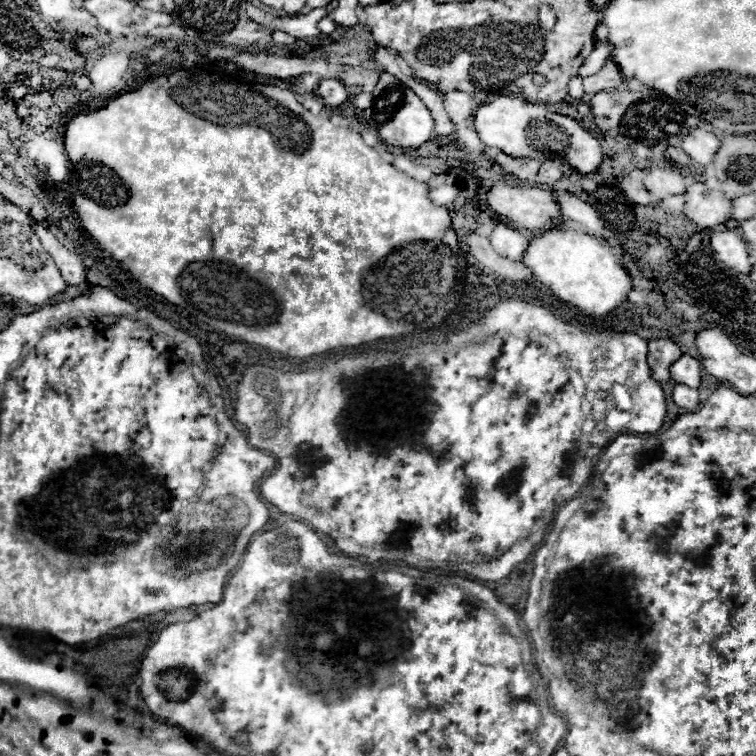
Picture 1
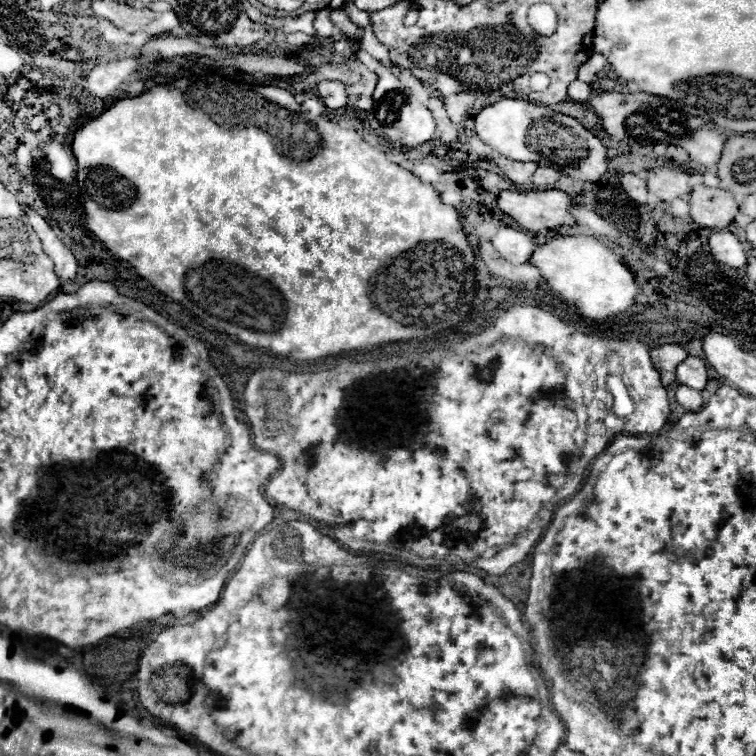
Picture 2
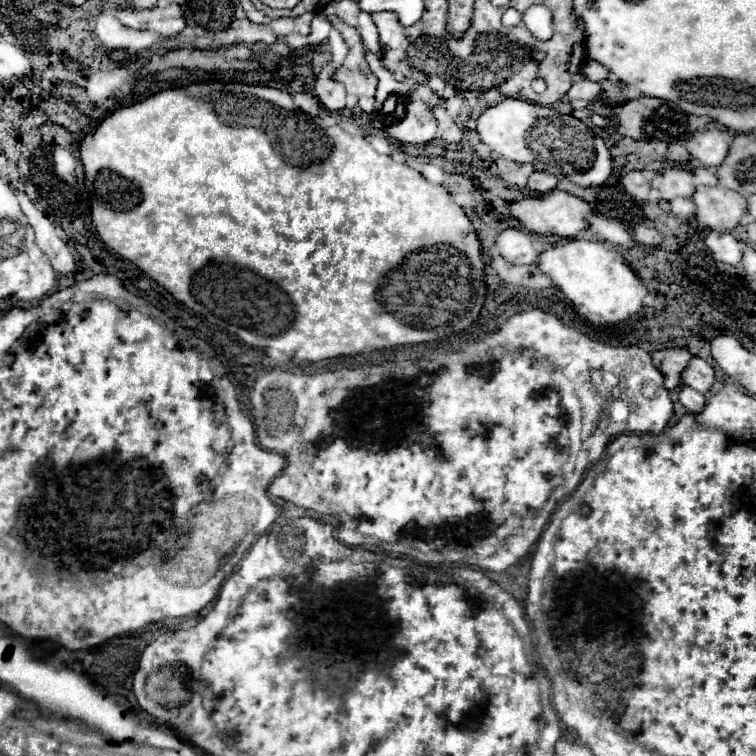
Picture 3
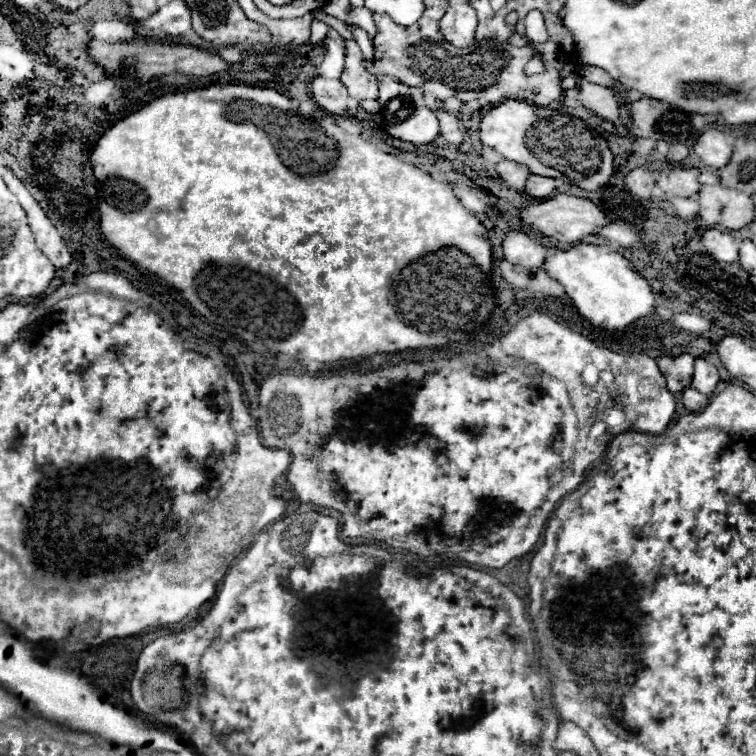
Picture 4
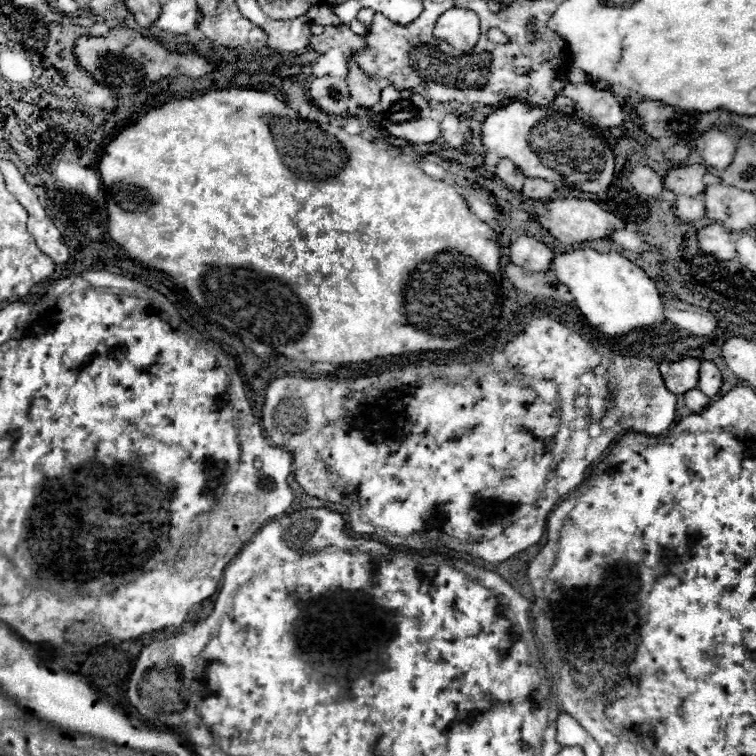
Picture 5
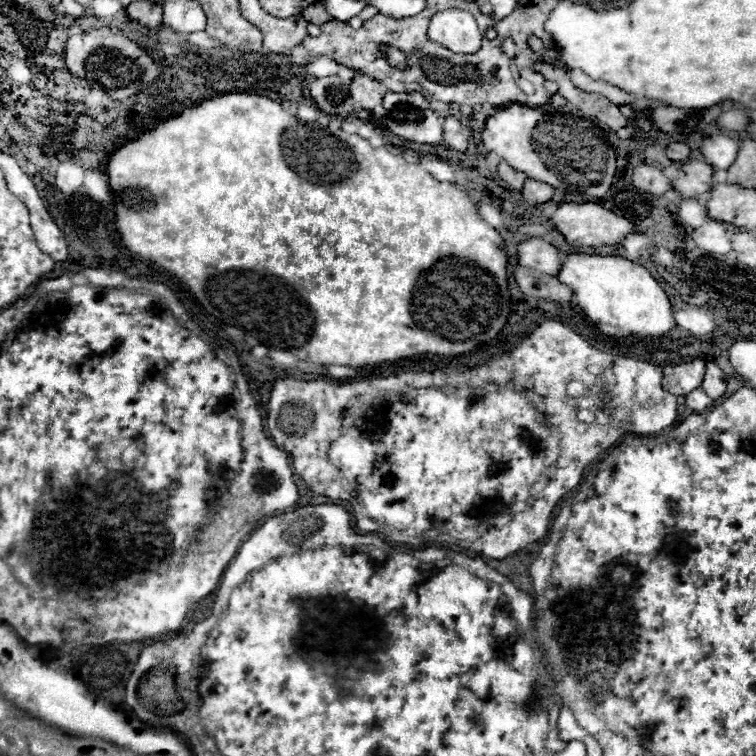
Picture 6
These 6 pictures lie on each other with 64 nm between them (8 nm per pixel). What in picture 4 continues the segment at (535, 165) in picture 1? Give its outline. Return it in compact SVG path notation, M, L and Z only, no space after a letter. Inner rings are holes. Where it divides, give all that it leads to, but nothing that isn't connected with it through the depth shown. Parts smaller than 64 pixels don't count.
M500 160L498 166L496 166L496 172L498 176L514 190L524 190L524 184L526 184L526 178L530 176L528 168L522 166L522 164L514 164L510 160Z

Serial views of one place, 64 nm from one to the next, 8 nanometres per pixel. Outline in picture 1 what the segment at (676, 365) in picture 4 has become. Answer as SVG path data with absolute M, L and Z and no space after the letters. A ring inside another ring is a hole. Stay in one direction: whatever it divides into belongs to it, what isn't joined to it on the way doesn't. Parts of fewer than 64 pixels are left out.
M650 340L648 342L648 364L658 382L668 382L670 364L678 360L684 352L676 344L668 344L668 340Z

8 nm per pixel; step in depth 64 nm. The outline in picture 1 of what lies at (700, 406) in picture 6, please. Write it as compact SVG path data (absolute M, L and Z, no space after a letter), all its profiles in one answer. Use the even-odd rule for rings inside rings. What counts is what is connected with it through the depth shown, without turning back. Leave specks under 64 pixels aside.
M676 384L674 392L672 392L672 398L678 406L686 408L688 412L694 412L700 408L700 396L698 396L698 390L690 388L690 386L684 386L684 384Z

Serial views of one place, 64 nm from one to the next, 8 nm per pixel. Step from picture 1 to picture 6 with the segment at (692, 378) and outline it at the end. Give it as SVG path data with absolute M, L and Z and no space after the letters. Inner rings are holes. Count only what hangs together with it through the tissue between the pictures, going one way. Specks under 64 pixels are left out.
M706 362L706 374L704 374L704 382L702 382L700 388L706 394L710 394L710 398L714 398L714 400L724 396L724 392L726 392L724 372L714 362Z

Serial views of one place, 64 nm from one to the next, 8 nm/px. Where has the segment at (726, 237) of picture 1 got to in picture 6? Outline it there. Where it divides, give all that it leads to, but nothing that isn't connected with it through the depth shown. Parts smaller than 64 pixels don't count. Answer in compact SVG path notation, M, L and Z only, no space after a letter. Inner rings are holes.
M706 220L700 228L696 228L692 232L692 240L698 248L710 254L728 254L732 250L728 228L716 220Z

